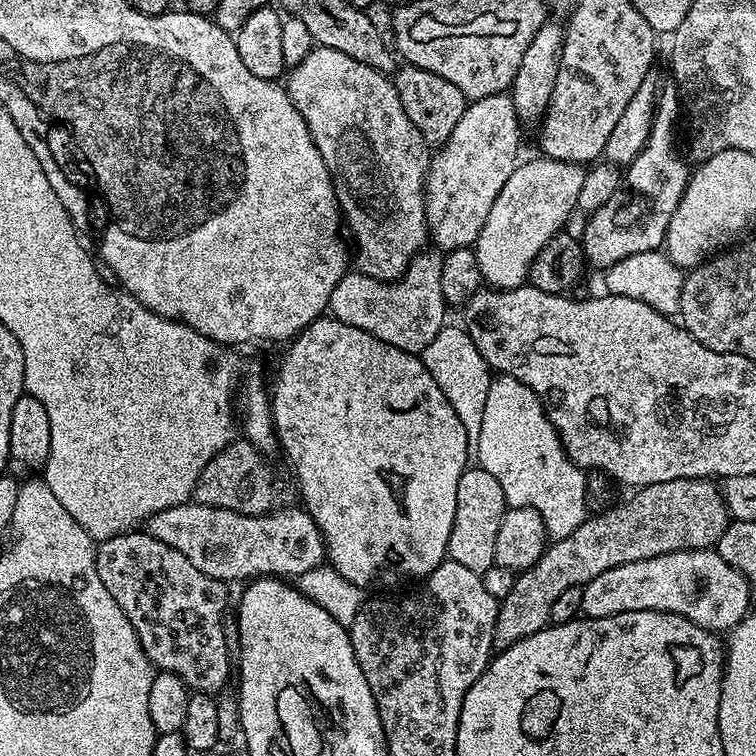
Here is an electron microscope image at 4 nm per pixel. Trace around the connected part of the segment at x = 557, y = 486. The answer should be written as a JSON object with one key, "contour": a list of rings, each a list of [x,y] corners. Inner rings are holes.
{"contour":[[[503,374],[493,375],[490,390],[486,394],[486,411],[482,413],[482,431],[478,433],[479,467],[494,474],[498,486],[502,486],[502,494],[509,508],[538,510],[538,514],[542,514],[542,522],[549,537],[552,540],[561,540],[566,538],[566,534],[574,534],[574,530],[578,530],[578,526],[582,526],[582,522],[590,515],[590,480],[585,469],[579,468],[569,458],[564,443],[560,440],[560,433],[550,422],[548,408],[543,402],[545,403],[537,389],[524,384],[518,378]]]}

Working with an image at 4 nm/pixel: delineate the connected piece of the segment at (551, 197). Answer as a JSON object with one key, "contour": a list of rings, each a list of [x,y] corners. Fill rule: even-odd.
{"contour":[[[549,156],[517,163],[514,174],[506,178],[502,194],[494,198],[486,226],[474,242],[480,279],[496,290],[516,290],[528,279],[534,258],[565,227],[577,211],[578,193],[582,190],[585,165],[562,162]]]}

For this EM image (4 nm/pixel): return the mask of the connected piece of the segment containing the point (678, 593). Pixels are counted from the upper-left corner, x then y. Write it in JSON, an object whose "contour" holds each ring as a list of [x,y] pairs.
{"contour":[[[684,549],[656,558],[644,559],[642,562],[624,563],[611,567],[603,574],[598,574],[588,584],[583,585],[581,613],[587,619],[612,617],[614,614],[630,610],[658,610],[676,613],[715,633],[728,632],[741,623],[749,613],[752,593],[748,580],[736,567],[730,566],[715,549]]]}

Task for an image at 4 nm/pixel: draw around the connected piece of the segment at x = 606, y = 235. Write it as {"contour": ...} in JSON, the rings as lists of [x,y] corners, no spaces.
{"contour":[[[672,86],[660,89],[656,98],[656,113],[650,126],[650,138],[646,146],[637,154],[632,164],[627,165],[622,176],[622,183],[618,190],[597,212],[587,217],[588,225],[584,228],[582,243],[584,245],[584,258],[589,265],[592,264],[599,270],[607,270],[614,262],[626,258],[630,254],[639,252],[655,252],[667,241],[670,218],[674,218],[674,210],[678,210],[678,202],[688,185],[690,168],[684,165],[685,157],[676,153],[676,119],[681,119],[682,105],[679,95]]]}

